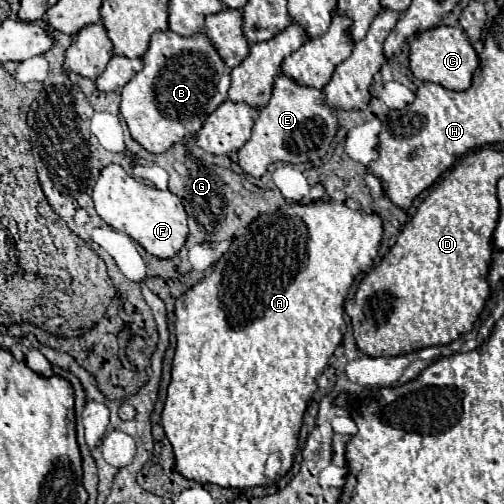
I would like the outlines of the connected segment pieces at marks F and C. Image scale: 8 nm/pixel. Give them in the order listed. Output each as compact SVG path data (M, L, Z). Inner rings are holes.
M109 164L101 170L99 180L93 188L93 202L97 214L115 230L125 232L135 242L139 242L149 254L157 258L175 256L189 234L187 214L181 198L169 190L159 190L131 176L123 166Z
M437 26L417 34L409 44L409 66L419 80L441 84L449 90L467 90L471 76L479 66L479 58L461 28Z

